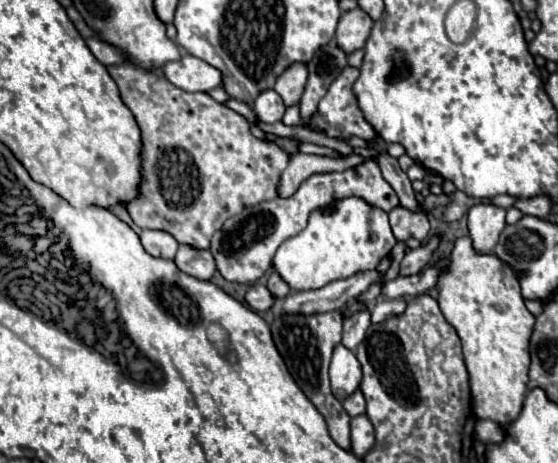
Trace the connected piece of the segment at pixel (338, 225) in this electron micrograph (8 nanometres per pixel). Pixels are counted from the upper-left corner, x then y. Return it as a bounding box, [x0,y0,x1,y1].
[273,197,397,291]

